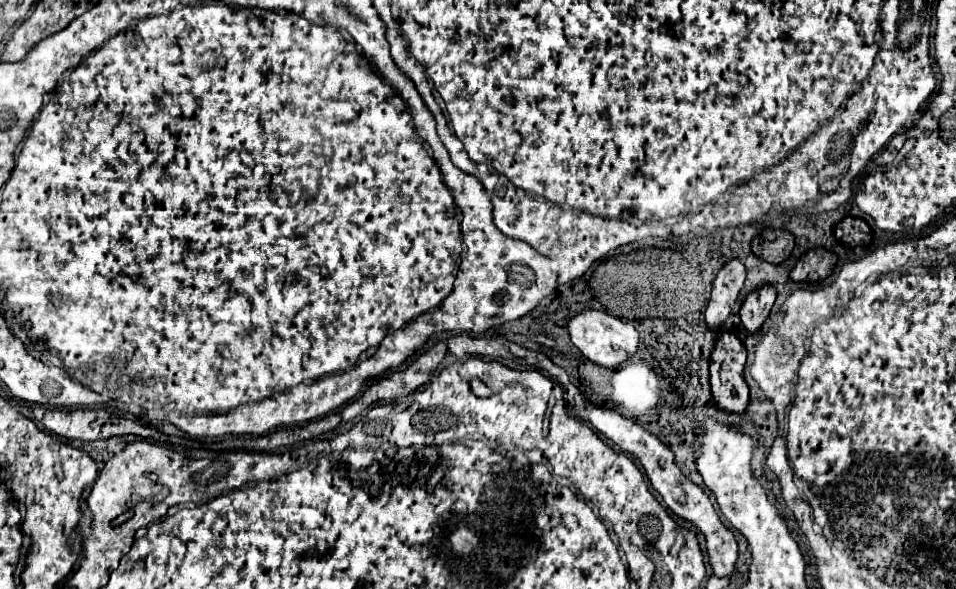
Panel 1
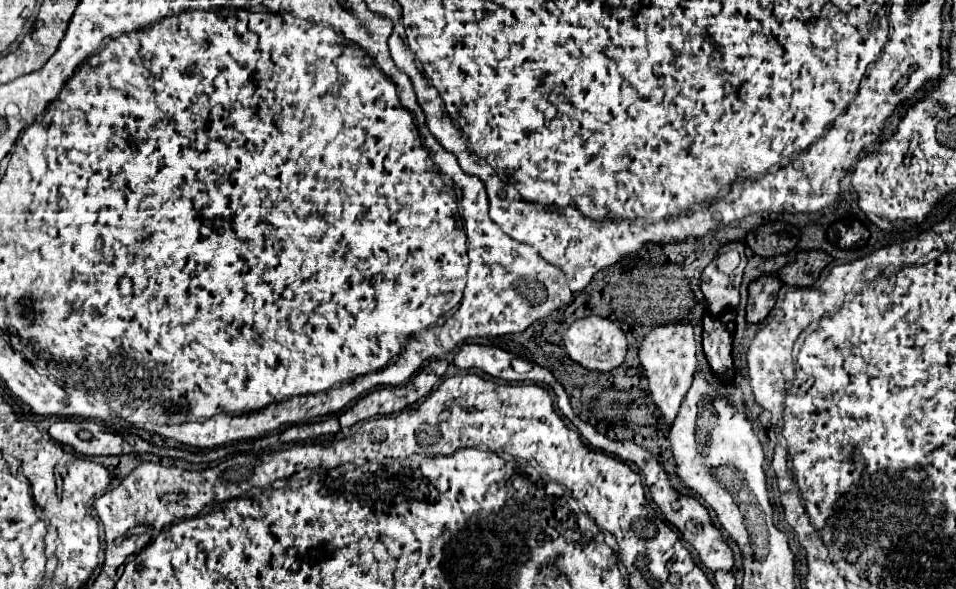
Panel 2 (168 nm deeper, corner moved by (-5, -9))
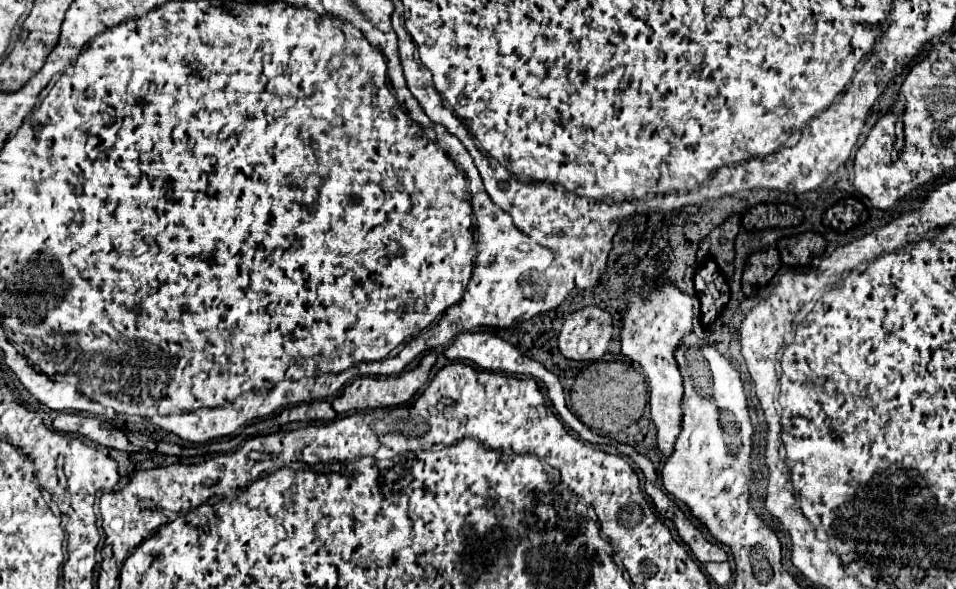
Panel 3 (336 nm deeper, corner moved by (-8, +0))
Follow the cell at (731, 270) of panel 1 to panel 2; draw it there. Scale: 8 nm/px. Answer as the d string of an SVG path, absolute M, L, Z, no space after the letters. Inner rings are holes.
M731 242L731 246L737 248L739 254L741 254L741 264L731 274L719 272L715 262L711 262L701 274L701 290L703 290L703 294L709 302L709 310L711 310L713 316L721 314L729 306L739 304L739 286L741 286L741 280L743 280L743 270L745 270L747 258L743 256L741 244Z

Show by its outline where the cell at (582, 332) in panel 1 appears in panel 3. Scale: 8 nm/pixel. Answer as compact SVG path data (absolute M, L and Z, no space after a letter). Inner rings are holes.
M584 307L566 317L558 349L572 361L598 361L612 341L612 317L600 307Z

